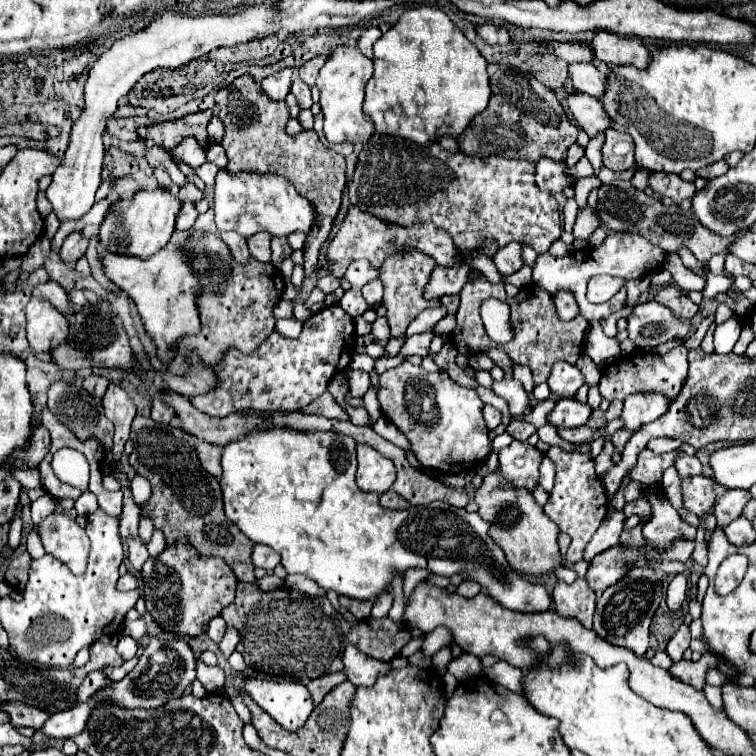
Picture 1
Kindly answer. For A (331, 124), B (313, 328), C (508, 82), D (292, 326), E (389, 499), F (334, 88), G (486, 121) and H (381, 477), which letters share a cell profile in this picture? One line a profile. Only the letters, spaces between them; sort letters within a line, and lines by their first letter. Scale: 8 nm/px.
A F
B
C G
D
E
H

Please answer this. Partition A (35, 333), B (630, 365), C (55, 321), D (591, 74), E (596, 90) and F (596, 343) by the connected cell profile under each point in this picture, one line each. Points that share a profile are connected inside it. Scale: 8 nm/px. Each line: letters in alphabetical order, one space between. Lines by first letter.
A C
B
D E
F

